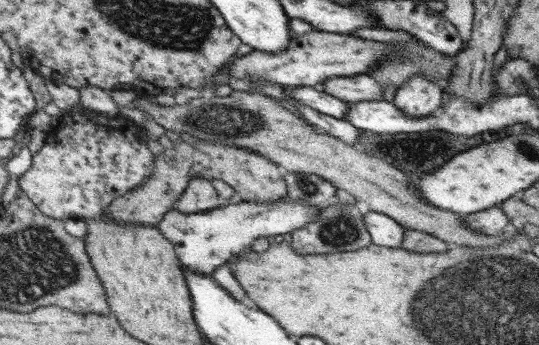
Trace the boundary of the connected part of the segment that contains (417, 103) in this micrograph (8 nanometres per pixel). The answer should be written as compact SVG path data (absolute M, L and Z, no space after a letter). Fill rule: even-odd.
M415 75L396 90L392 102L398 104L406 115L428 117L443 104L445 89L439 81Z

